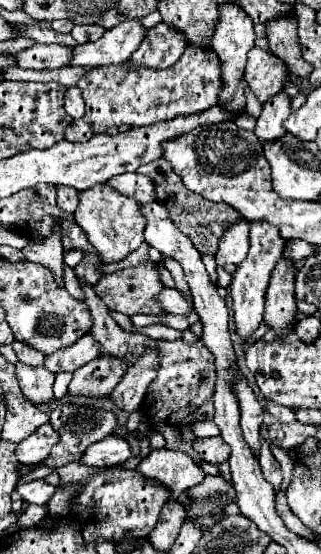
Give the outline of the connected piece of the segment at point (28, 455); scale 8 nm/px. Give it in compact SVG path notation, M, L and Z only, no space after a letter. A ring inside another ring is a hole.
M46 423L40 429L36 429L36 433L28 435L24 441L18 443L16 457L24 465L36 465L50 455L52 445L56 443L58 443L58 433L52 429L50 423Z

